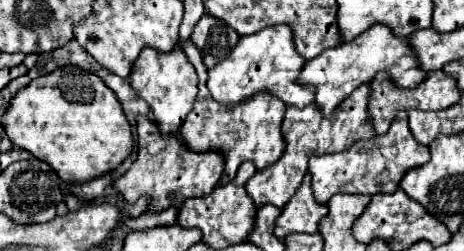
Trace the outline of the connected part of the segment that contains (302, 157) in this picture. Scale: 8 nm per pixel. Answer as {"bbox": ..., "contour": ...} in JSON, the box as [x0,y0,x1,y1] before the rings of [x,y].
{"bbox":[246,84,374,208],"contour":[[[362,84],[360,88],[356,88],[356,92],[352,92],[352,96],[348,96],[348,100],[344,100],[344,104],[330,118],[322,116],[322,112],[316,108],[316,104],[308,104],[302,110],[288,108],[286,116],[282,120],[282,136],[286,142],[286,150],[284,150],[282,158],[276,164],[256,172],[246,184],[246,192],[254,200],[254,204],[256,206],[272,204],[276,208],[284,208],[286,202],[294,196],[294,192],[302,184],[310,156],[342,152],[360,140],[372,138],[374,128],[368,122],[368,112],[366,112],[368,96],[370,96],[370,86]]]}

